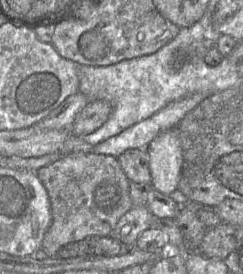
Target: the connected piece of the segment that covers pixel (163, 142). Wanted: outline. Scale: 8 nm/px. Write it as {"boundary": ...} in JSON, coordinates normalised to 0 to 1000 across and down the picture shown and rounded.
{"boundary":[[[724,464],[646,493],[605,547],[630,686],[679,712],[708,708],[733,682],[753,591]]]}

